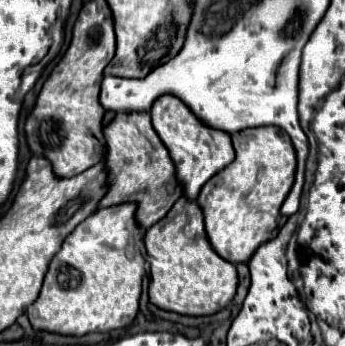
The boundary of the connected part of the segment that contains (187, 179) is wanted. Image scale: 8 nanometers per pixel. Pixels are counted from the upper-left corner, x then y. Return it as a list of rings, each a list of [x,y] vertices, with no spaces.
[[[173,95],[159,97],[151,109],[153,109],[153,129],[157,131],[161,143],[165,143],[165,147],[173,159],[175,177],[177,177],[179,185],[185,189],[183,195],[187,199],[195,201],[201,187],[215,173],[219,173],[223,167],[227,167],[235,159],[231,137],[223,131],[211,129],[211,127],[203,125],[201,121],[197,121],[197,117],[191,113],[191,109],[185,103],[177,101]]]

